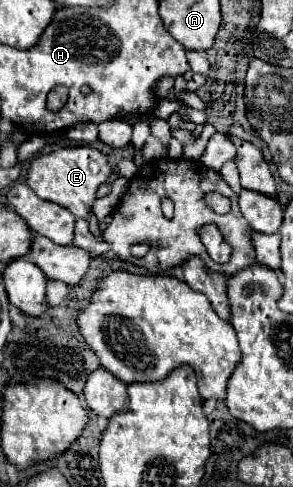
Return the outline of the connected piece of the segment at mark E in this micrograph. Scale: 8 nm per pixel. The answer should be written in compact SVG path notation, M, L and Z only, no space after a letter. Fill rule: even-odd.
M83 144L83 146L73 146L73 148L61 148L51 154L41 154L35 160L31 160L25 184L39 198L67 208L77 218L87 218L87 212L91 210L93 200L95 200L97 188L109 178L111 172L113 168L107 162L107 156L101 154L97 148Z

